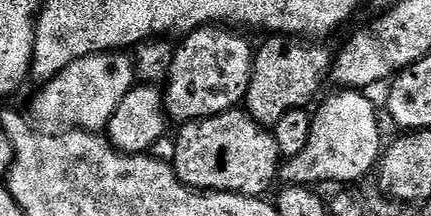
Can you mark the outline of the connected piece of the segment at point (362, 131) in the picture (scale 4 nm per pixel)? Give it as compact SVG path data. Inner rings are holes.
M338 90L335 96L323 99L313 113L312 135L308 146L296 158L285 161L280 168L287 185L318 186L321 180L362 180L375 171L384 151L384 139L378 129L378 116L369 95L358 90Z

